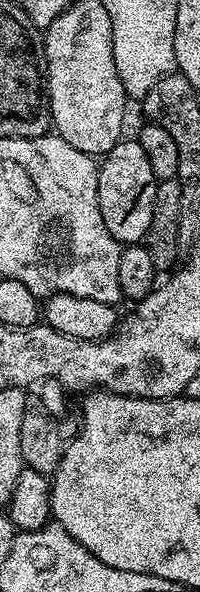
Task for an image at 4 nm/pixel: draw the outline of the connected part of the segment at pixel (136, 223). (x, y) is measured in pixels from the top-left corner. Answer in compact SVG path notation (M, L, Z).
M121 140L99 159L98 208L110 236L114 236L116 242L140 244L147 239L150 220L154 216L157 181L154 168L150 168L150 159L139 140Z

